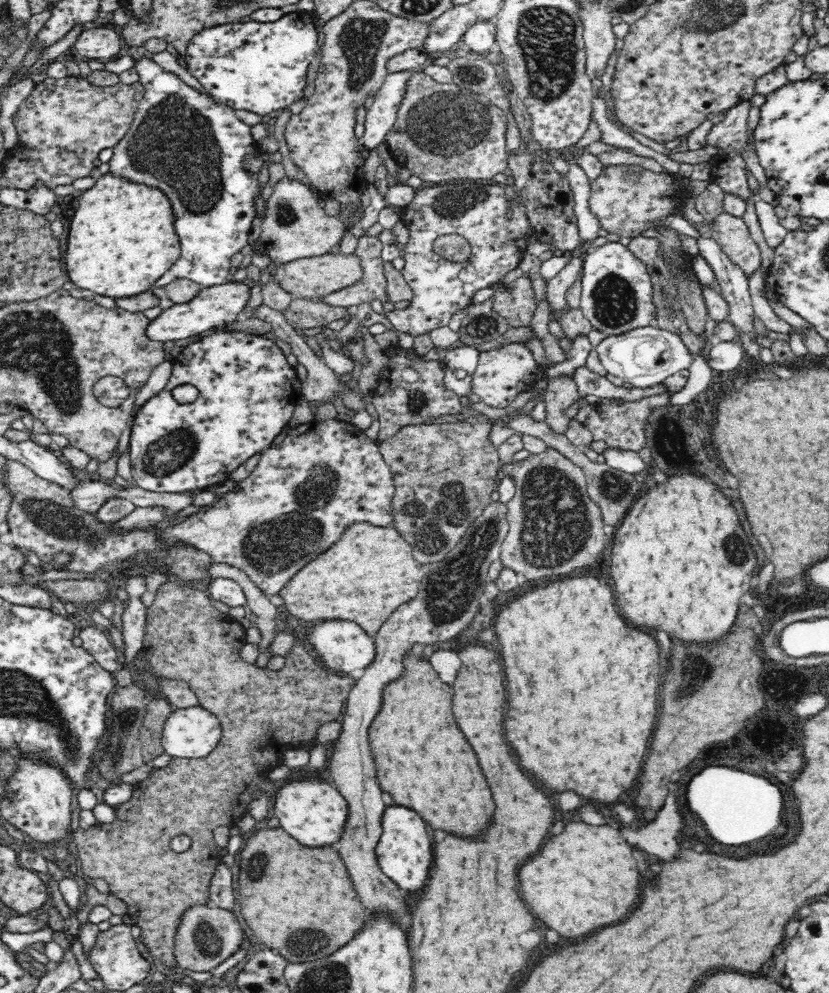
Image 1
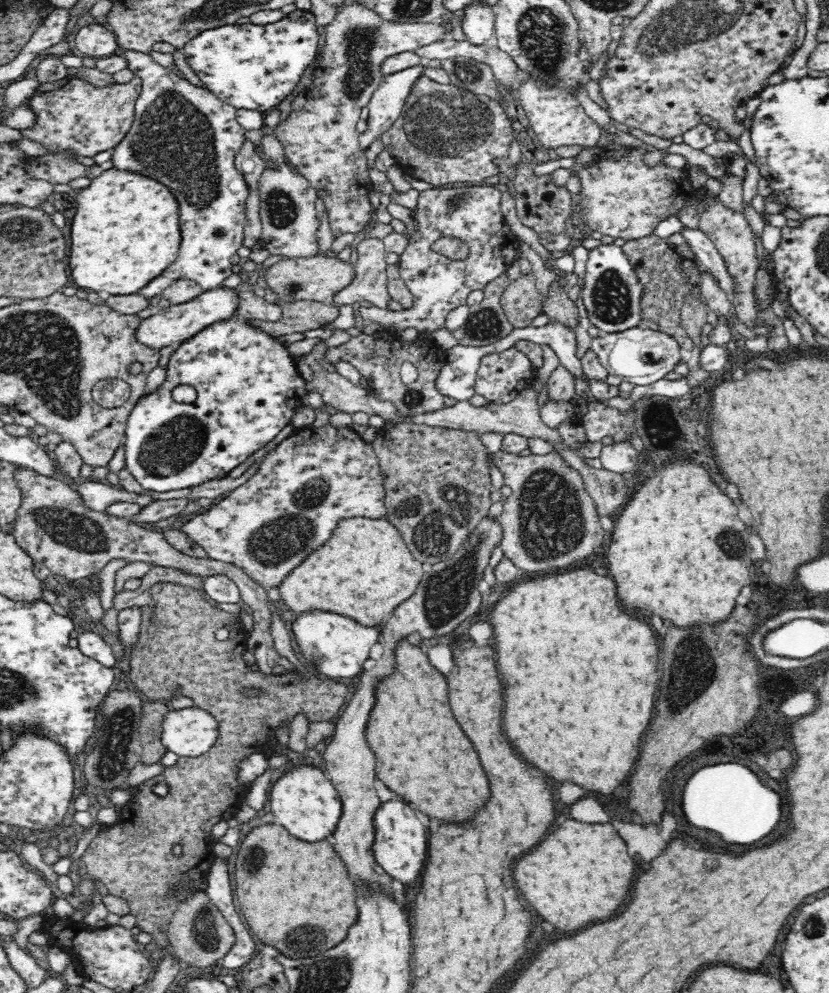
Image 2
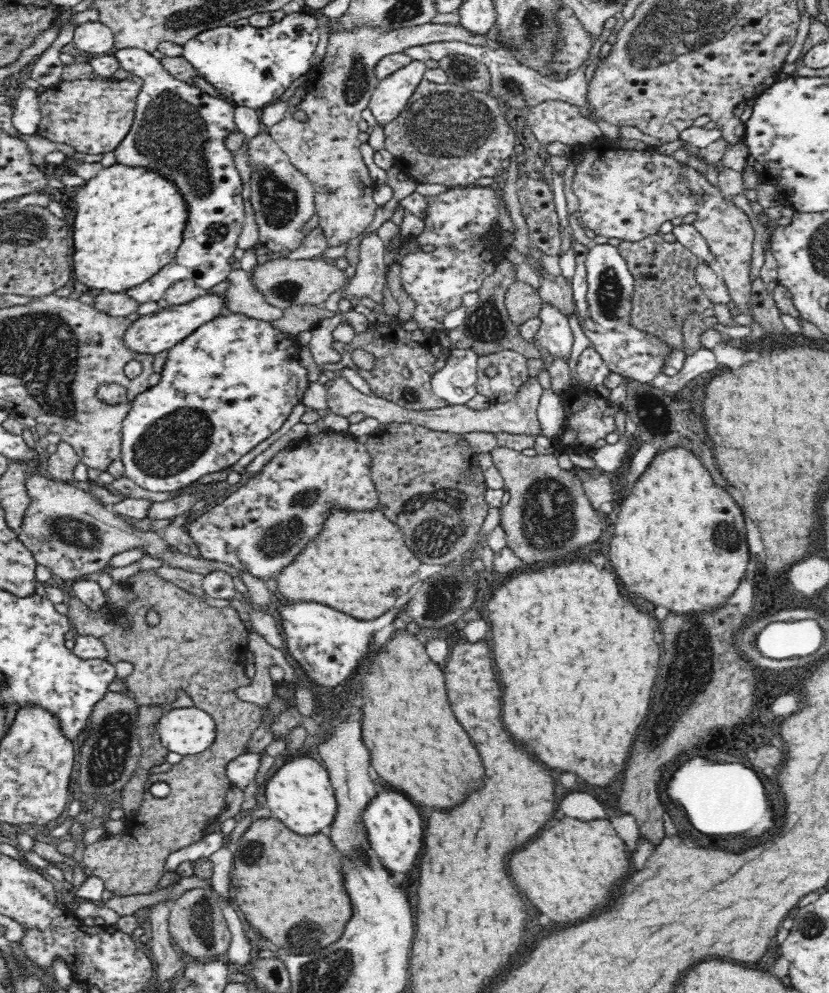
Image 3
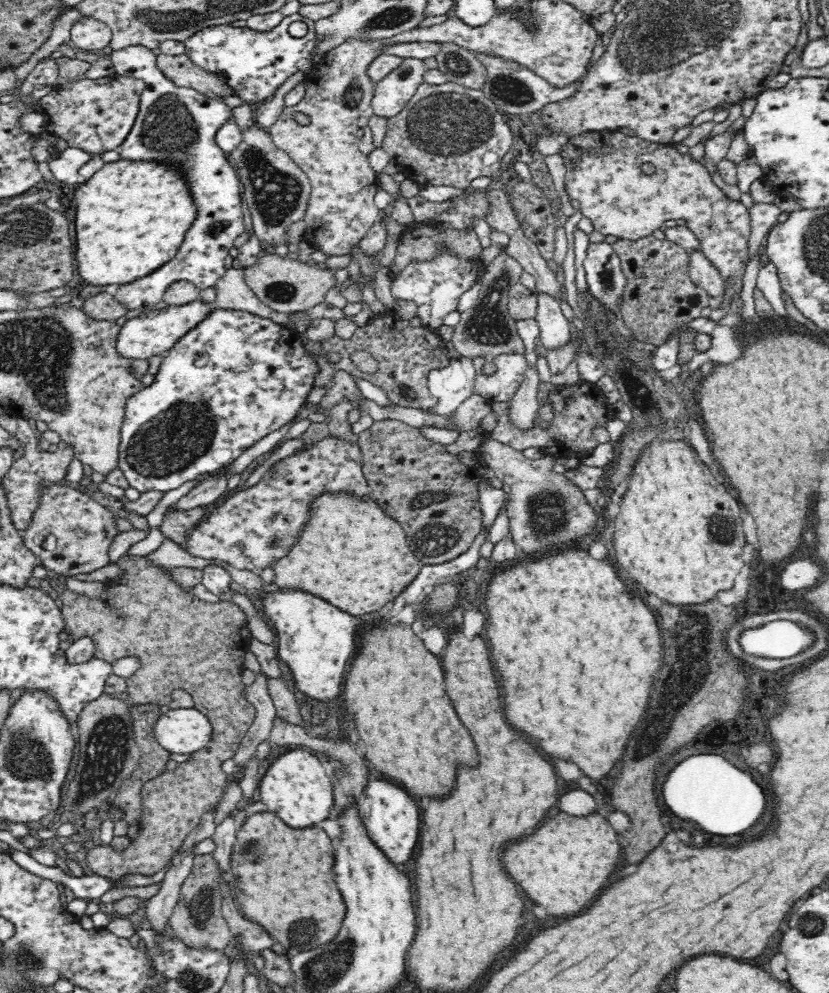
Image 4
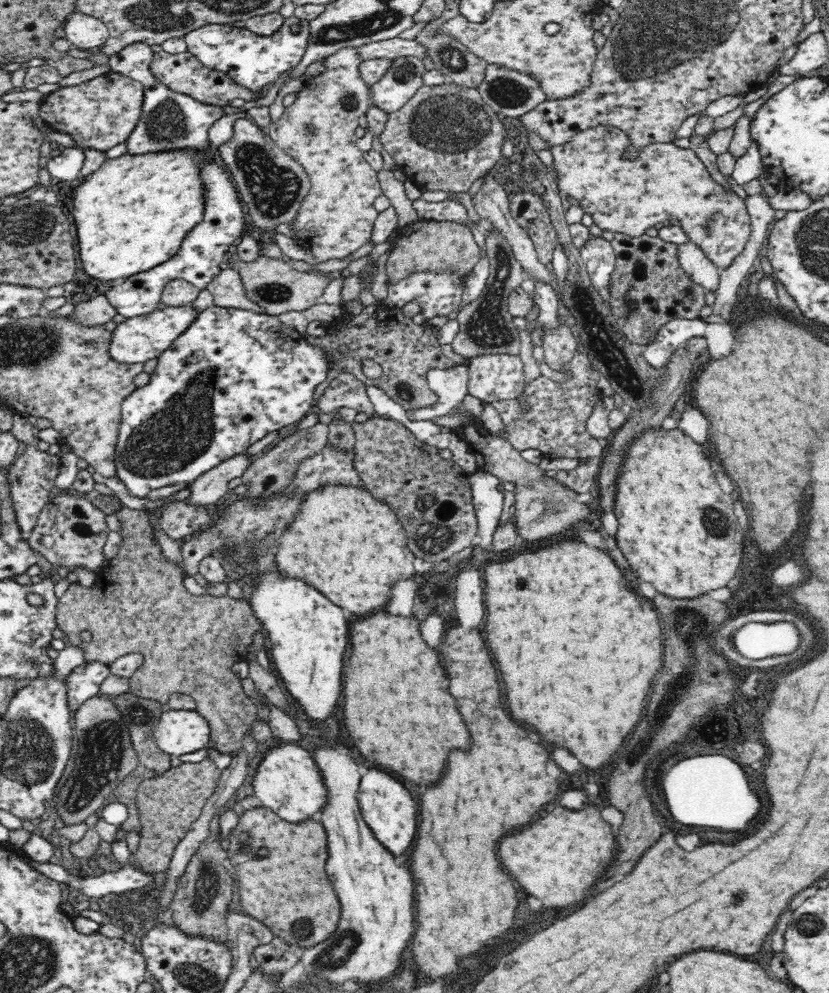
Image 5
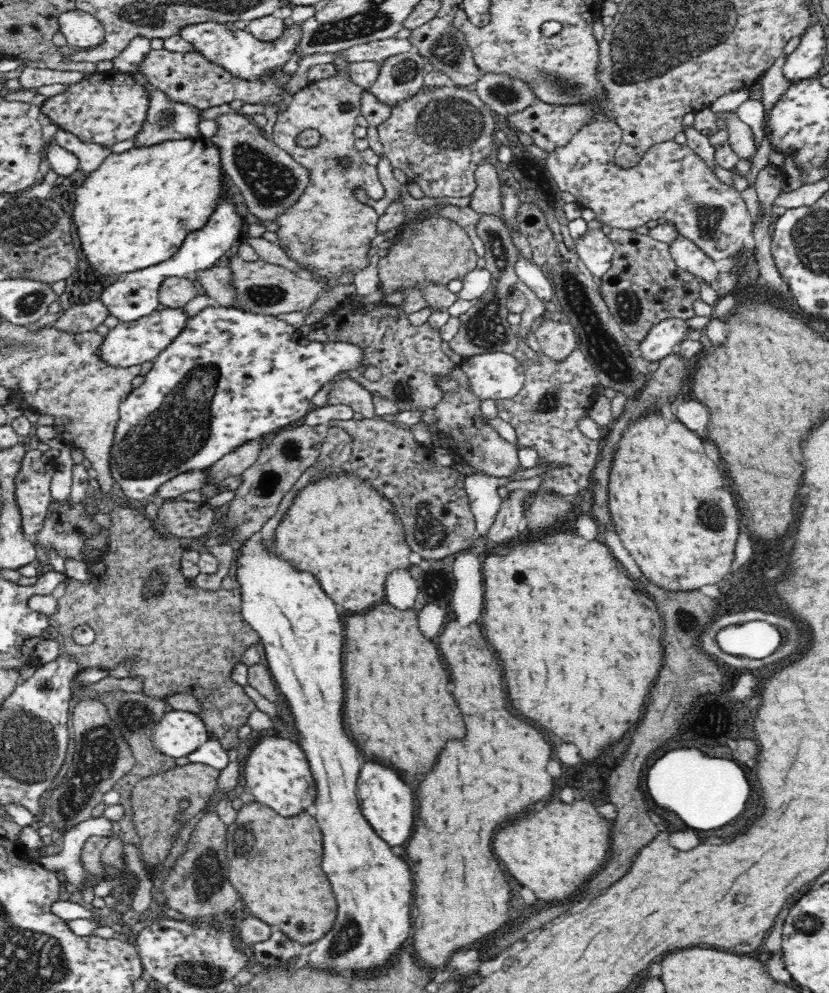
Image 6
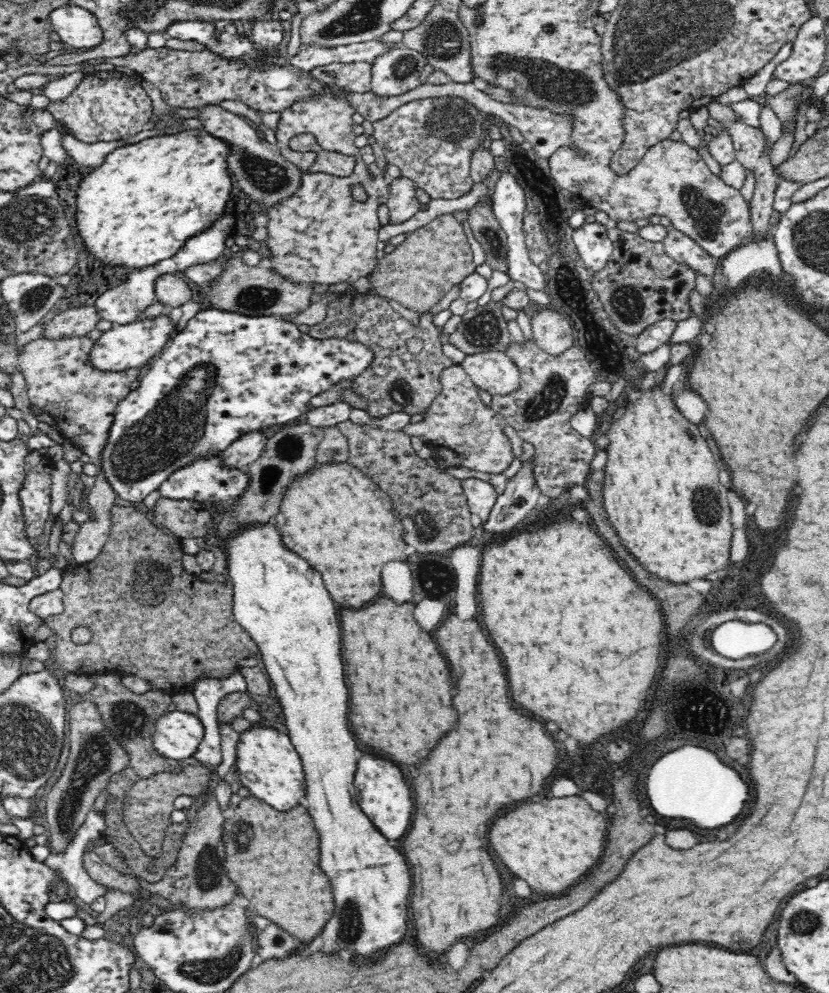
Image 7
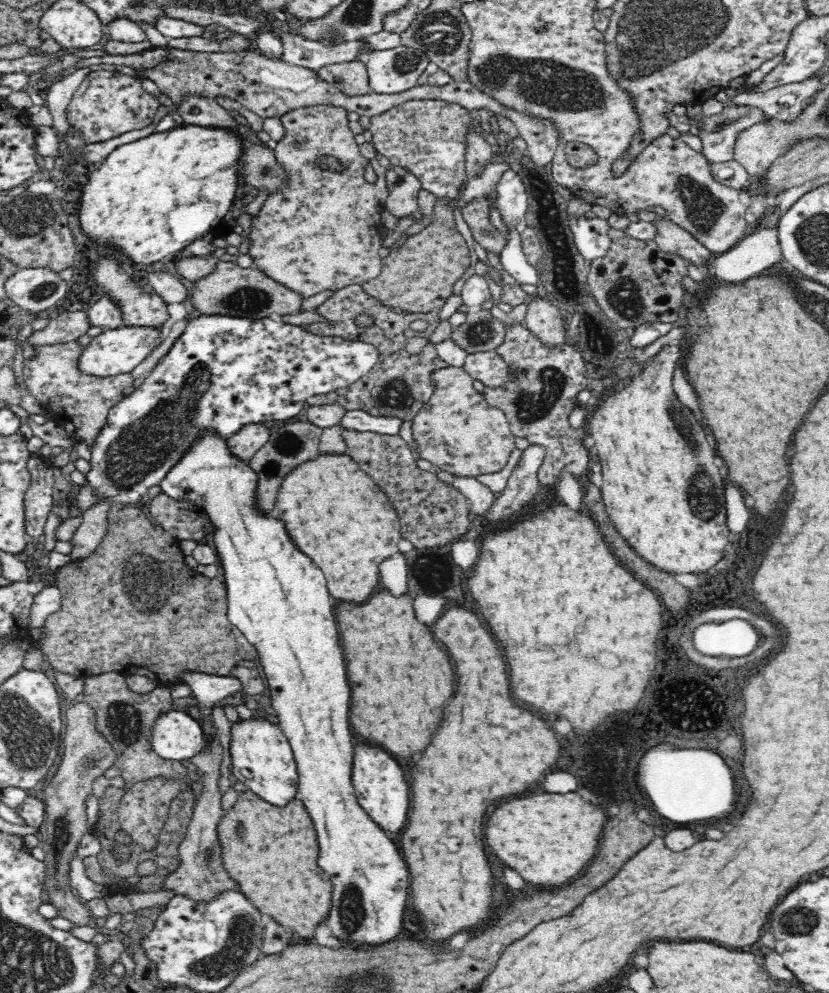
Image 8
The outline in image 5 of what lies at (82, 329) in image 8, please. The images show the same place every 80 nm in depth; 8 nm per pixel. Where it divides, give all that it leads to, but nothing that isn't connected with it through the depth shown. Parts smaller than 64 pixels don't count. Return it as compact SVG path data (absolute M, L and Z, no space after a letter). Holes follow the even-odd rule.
M105 294L97 296L92 300L78 303L74 306L73 311L68 316L69 320L73 320L73 322L86 327L104 325L112 321L117 314L116 309L108 303Z

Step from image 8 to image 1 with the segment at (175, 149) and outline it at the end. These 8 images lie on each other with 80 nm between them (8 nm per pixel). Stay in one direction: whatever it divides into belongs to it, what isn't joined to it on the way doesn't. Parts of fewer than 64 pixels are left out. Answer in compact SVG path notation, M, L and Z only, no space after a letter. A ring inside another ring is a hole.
M107 173L96 179L92 188L77 193L77 199L79 206L70 223L65 255L69 285L113 299L126 298L148 291L178 260L181 244L174 226L174 211L161 189Z

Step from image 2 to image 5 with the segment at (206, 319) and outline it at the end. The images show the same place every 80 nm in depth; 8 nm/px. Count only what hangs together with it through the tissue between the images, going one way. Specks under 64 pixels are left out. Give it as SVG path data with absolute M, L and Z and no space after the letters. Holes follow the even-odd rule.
M191 305L181 307L165 307L156 309L151 314L124 320L111 332L108 355L120 364L144 363L152 358L158 358L168 350L174 340L197 320L196 309Z

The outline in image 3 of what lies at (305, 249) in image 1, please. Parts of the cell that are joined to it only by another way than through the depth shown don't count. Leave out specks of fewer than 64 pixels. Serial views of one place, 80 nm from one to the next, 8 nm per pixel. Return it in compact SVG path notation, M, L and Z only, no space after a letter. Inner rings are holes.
M263 128L244 144L246 148L248 168L250 174L250 205L254 211L254 221L258 225L258 245L270 249L272 252L290 252L300 246L304 240L302 226L306 220L314 215L314 187L310 180L291 163L289 156L278 146L276 141Z

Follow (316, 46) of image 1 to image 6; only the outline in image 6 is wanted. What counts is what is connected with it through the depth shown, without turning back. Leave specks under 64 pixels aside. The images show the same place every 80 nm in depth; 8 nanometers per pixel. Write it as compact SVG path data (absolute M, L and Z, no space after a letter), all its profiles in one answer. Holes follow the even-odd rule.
M208 21L182 26L178 30L178 36L194 45L196 51L202 53L206 59L212 60L212 63L221 65L236 77L252 81L276 71L278 66L288 62L292 51L301 40L301 27L288 23L278 40L260 41L248 30L235 29L232 31L230 27L226 26L226 23Z

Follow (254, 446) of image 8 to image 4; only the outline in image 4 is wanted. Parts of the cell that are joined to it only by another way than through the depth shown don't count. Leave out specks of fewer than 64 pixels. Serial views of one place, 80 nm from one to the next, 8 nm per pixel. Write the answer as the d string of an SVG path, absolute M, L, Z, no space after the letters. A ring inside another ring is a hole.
M226 467L207 473L204 478L201 477L198 483L173 505L173 508L190 510L216 502L228 489L227 480L229 477L235 474L235 472L227 470Z

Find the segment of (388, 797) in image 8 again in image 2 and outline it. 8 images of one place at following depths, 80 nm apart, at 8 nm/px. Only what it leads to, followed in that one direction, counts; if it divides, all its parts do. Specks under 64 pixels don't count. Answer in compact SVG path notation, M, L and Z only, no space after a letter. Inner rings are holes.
M402 800L381 802L372 814L374 823L374 842L372 850L379 866L391 877L397 878L403 884L412 884L422 874L424 862L428 858L428 834L426 826L418 820L416 812L404 804Z

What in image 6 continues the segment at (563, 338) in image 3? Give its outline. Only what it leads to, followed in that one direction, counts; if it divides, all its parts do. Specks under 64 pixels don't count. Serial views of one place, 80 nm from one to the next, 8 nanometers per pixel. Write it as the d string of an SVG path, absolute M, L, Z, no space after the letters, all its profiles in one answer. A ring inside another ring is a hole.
M519 251L514 264L514 273L518 277L518 282L524 282L541 301L552 300L552 283L549 281L547 273L532 260L519 254Z

